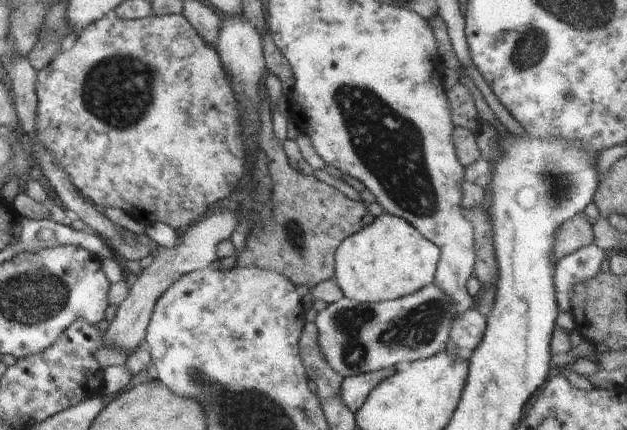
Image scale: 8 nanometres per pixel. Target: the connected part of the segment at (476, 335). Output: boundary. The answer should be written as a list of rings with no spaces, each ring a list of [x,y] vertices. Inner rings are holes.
[[[475,306],[450,323],[451,338],[449,340],[461,349],[473,352],[481,342],[485,329],[486,318],[477,311]]]

